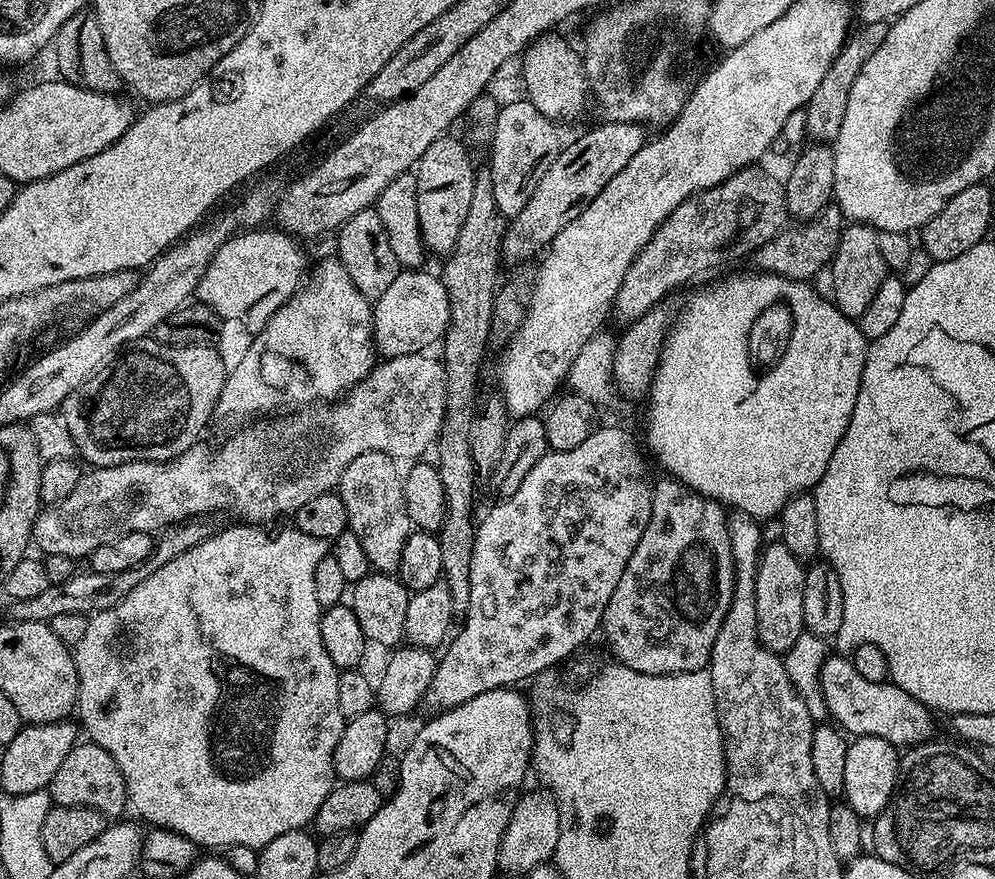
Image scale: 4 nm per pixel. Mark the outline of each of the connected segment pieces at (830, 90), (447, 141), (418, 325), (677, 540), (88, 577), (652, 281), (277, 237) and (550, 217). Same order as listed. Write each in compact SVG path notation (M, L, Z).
M870 22L857 27L844 42L844 49L834 58L830 70L818 82L818 90L814 90L814 98L806 105L806 126L808 135L816 142L834 142L838 138L838 130L842 130L842 117L846 114L846 102L850 99L850 86L854 86L854 78L858 78L858 70L866 66L870 54L886 42L889 22Z
M445 134L430 142L426 154L422 154L414 169L418 186L418 226L422 230L424 247L429 253L451 252L458 242L458 234L462 234L466 213L470 211L477 169L472 168L473 153L469 145L460 140L455 140L452 134Z
M402 270L390 282L386 294L375 297L372 310L372 339L376 351L381 357L405 356L415 352L424 352L431 344L439 345L444 339L444 332L450 322L450 302L446 294L446 286L439 275L425 270Z
M657 479L652 485L650 522L646 522L646 530L642 530L642 538L638 538L638 546L634 546L634 554L630 554L618 586L614 586L614 594L610 594L602 621L602 636L604 632L616 655L613 657L630 670L651 676L707 669L714 638L718 638L722 618L726 618L726 610L730 610L736 581L725 505L701 496L680 480L663 479Z
M193 518L185 520L183 524L173 524L163 529L153 543L152 553L145 564L124 570L122 574L98 574L91 570L85 570L85 572L80 570L75 576L66 578L66 582L49 584L46 590L42 590L42 594L38 594L34 598L13 600L7 605L8 612L12 615L9 617L13 621L43 620L50 622L54 618L58 618L58 614L78 614L89 617L102 610L110 610L114 606L118 606L118 602L122 602L122 598L126 598L126 594L130 594L130 590L134 590L134 586L138 586L138 582L142 582L150 574L154 574L154 570L166 566L166 562L174 562L174 558L178 558L178 554L186 554L186 550L203 542L210 534L208 522L204 518Z
M764 166L744 168L718 186L696 193L658 226L650 242L634 258L630 270L626 270L622 286L618 286L614 316L623 322L642 318L675 288L711 268L722 267L727 260L751 257L756 249L784 230L789 215L783 183L760 167Z
M264 226L231 236L218 254L214 254L195 291L199 303L214 309L221 321L237 320L252 334L261 332L273 314L300 291L310 268L297 237L283 230L271 232L270 229Z
M604 120L597 128L582 133L573 144L565 143L554 166L550 166L550 170L542 174L542 182L534 186L530 202L526 202L518 215L511 217L500 247L503 259L528 260L535 252L543 253L553 238L570 226L570 222L574 222L598 194L602 194L606 182L610 182L610 178L614 178L614 174L642 150L646 143L644 132L646 128L642 124Z

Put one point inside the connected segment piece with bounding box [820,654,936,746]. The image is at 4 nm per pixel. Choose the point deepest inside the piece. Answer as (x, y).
(864, 708)

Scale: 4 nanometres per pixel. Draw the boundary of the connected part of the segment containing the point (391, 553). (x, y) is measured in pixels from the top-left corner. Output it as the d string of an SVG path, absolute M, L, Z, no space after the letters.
M381 452L358 454L358 458L346 466L338 485L350 531L362 542L369 565L385 574L399 573L402 546L406 546L406 538L414 531L406 510L402 472L396 468L399 468L397 461Z

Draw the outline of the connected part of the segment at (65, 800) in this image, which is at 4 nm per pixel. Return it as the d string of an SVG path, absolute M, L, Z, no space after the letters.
M91 742L77 743L76 747L70 750L70 754L66 754L66 759L62 762L62 766L58 766L58 771L54 773L54 778L48 783L47 792L52 795L53 805L61 804L62 806L86 806L98 810L106 818L120 818L120 816L129 807L128 791L124 785L124 775L118 770L118 766L114 762L114 758L110 758L110 754L106 754L106 750L102 750L102 746Z

